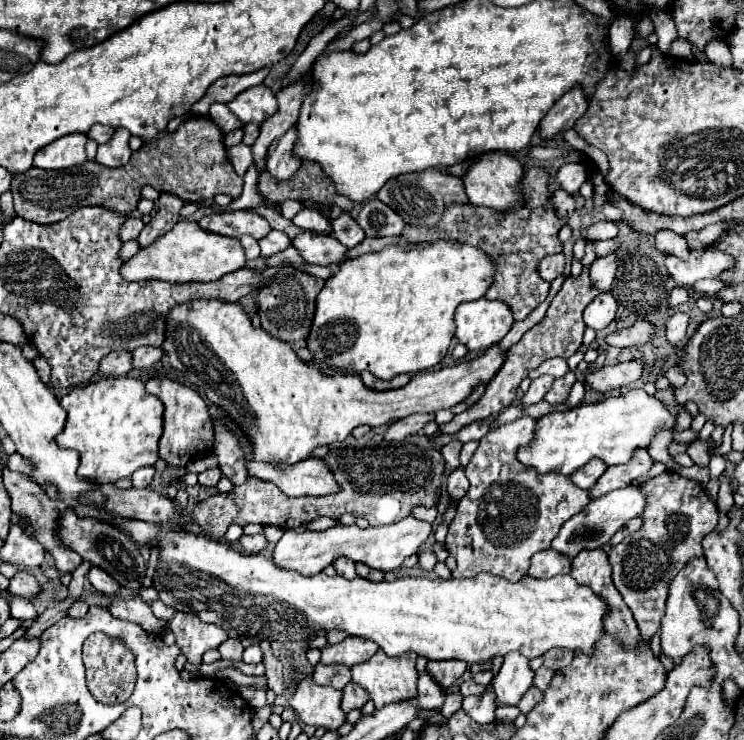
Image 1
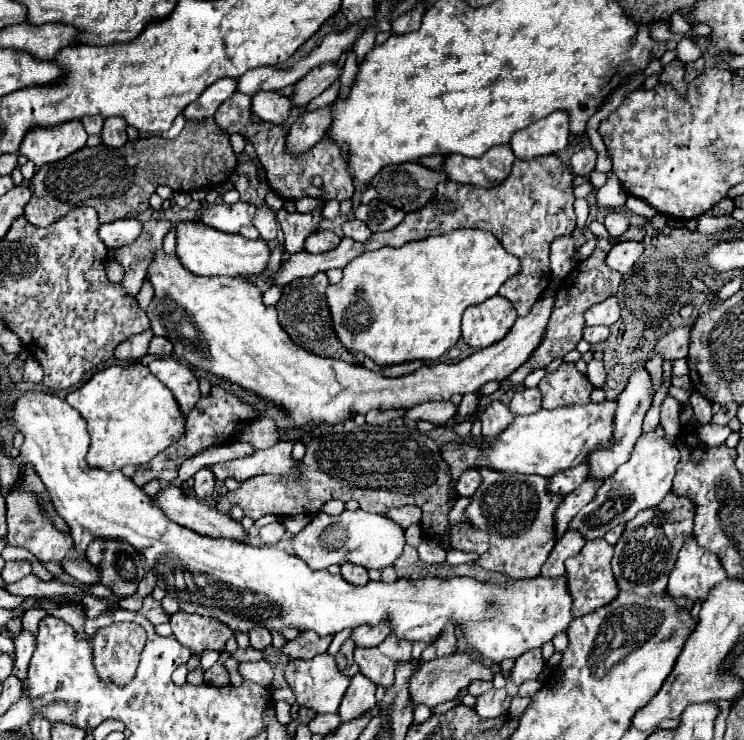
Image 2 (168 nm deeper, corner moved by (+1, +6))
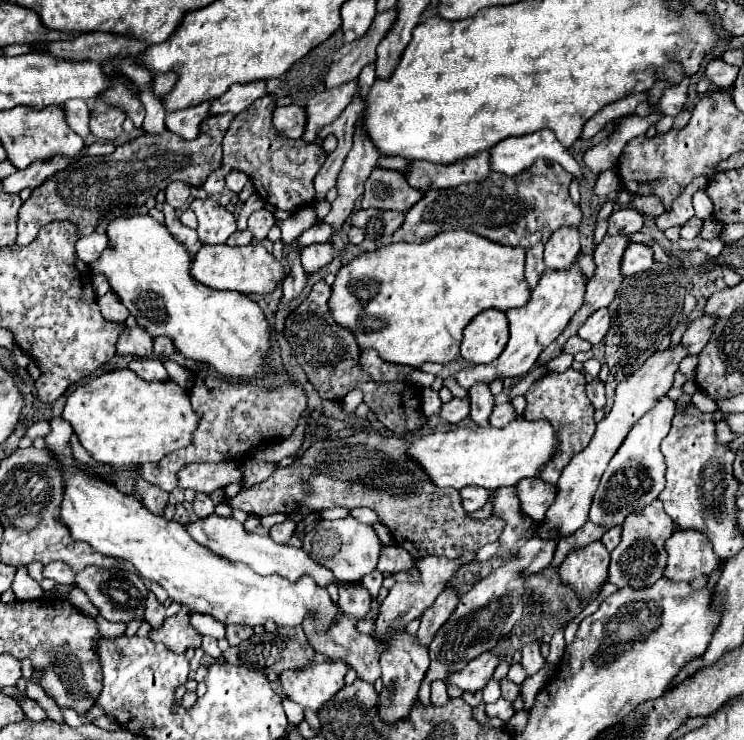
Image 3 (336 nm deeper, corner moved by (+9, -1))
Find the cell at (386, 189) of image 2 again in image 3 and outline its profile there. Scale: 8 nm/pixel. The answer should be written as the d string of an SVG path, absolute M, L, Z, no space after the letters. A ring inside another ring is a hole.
M377 167L365 181L363 191L363 209L389 209L389 211L407 211L423 197L421 189L415 189L407 183L401 171Z

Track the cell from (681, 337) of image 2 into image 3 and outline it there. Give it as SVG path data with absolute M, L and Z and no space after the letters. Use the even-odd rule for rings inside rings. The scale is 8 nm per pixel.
M699 317L689 323L687 331L681 337L681 347L687 349L687 355L697 355L705 347L713 327L713 317Z

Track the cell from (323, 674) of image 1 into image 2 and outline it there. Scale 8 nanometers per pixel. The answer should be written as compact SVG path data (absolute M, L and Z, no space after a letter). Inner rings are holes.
M347 640L347 642L341 646L339 654L337 654L337 664L343 668L343 672L345 672L349 678L359 672L357 664L355 664L355 660L353 660L353 650L355 650L353 640Z

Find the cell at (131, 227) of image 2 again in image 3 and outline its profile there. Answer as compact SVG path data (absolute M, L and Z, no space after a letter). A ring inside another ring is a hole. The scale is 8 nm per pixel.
M91 233L87 237L81 237L75 245L77 255L85 263L93 263L93 259L99 259L101 253L107 249L107 235L105 233Z

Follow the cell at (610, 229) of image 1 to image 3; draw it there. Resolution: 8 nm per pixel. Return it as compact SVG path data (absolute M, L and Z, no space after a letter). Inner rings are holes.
M619 209L615 213L611 213L609 217L609 229L607 235L629 235L635 233L643 227L643 215L635 209Z

